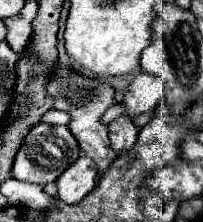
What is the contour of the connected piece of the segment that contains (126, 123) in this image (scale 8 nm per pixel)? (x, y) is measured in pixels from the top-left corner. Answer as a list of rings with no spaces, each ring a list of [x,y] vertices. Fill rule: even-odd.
[[[120,115],[118,119],[108,123],[108,137],[110,137],[110,147],[120,153],[124,149],[130,149],[136,141],[138,135],[138,127],[134,125],[134,121],[130,117]]]

